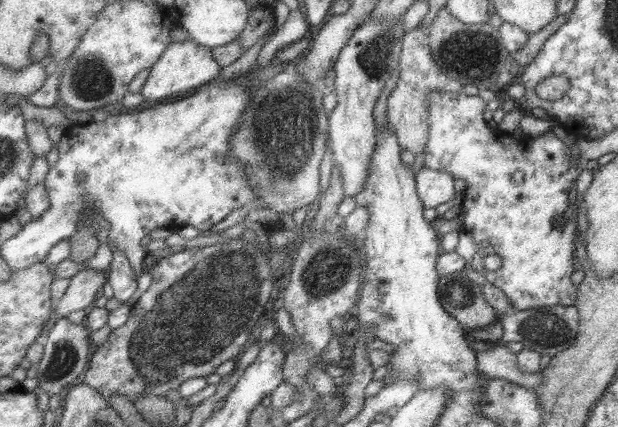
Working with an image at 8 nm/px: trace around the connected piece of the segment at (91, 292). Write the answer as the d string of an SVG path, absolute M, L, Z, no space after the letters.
M83 269L80 273L76 273L69 279L63 297L55 301L56 316L66 319L68 314L83 310L96 299L107 279L107 274L104 274L102 270Z

